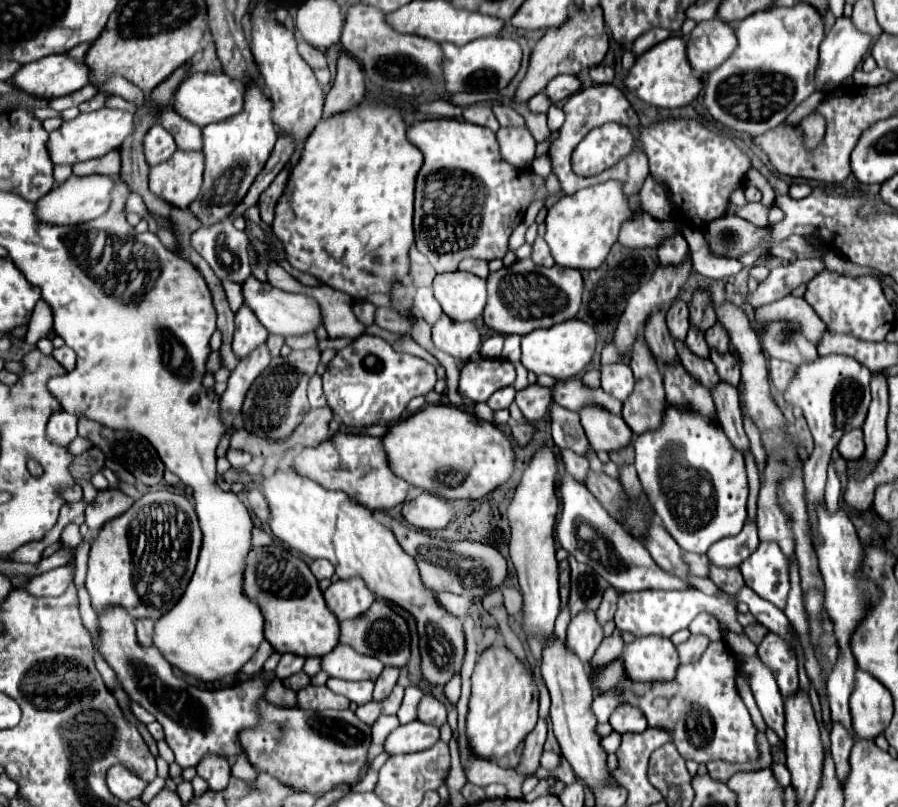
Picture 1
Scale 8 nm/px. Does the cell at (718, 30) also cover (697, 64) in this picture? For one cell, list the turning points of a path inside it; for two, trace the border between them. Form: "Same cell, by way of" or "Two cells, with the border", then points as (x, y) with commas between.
Same cell, by way of (717, 58)

